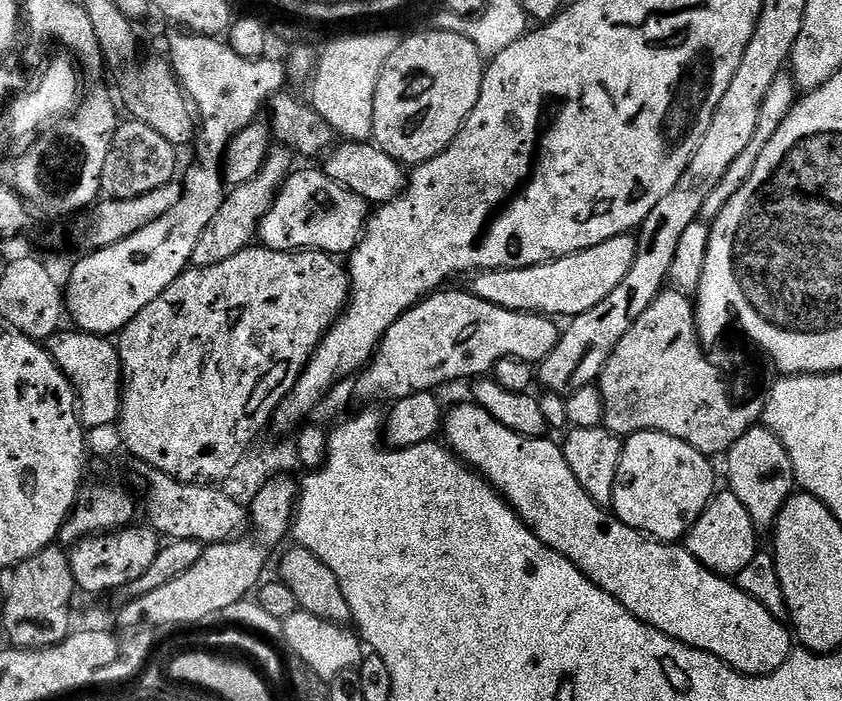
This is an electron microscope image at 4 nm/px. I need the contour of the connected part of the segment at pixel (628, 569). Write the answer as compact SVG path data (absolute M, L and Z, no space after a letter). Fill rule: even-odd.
M471 402L460 404L457 408L449 407L447 409L442 425L442 436L446 441L447 447L451 449L451 451L455 452L469 468L478 470L480 475L508 501L508 505L516 511L520 520L540 539L541 542L546 546L550 546L550 550L562 554L579 570L580 573L582 573L582 575L593 580L602 590L606 590L606 594L610 594L615 598L627 612L634 614L634 618L638 618L643 624L650 625L654 630L658 630L662 634L666 634L670 638L674 638L686 646L697 648L703 652L709 652L711 656L717 656L723 664L730 665L734 671L743 672L746 676L769 676L771 672L782 667L784 663L788 661L789 656L792 655L794 651L793 633L789 631L781 621L776 620L774 614L770 614L770 610L766 610L761 604L754 602L754 598L742 594L742 590L737 588L731 579L718 576L708 568L700 567L700 563L689 554L687 547L677 546L672 542L664 543L659 540L651 539L645 536L644 533L638 532L630 526L626 526L611 511L598 507L590 498L590 494L586 494L586 490L582 490L581 484L578 483L578 478L574 478L574 474L570 470L570 466L567 464L566 458L564 457L563 447L561 447L557 441L555 444L555 442L552 441L552 438L537 438L535 436L514 434L514 430L506 430L506 426L502 426L502 422L490 418L490 414L486 410L482 410L476 404Z

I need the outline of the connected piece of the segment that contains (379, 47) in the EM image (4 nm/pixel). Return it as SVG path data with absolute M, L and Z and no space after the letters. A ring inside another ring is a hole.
M372 32L369 36L344 36L341 40L332 40L325 46L324 52L319 53L318 63L311 81L312 97L310 103L312 108L326 122L330 122L333 133L337 137L343 138L348 142L368 142L372 140L374 130L374 94L378 86L378 78L382 74L385 62L398 50L401 37L395 36L392 32Z

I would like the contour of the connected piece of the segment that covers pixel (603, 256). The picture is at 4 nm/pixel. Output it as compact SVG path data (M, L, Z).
M635 235L615 236L590 250L575 252L538 266L495 268L475 273L471 277L470 291L478 298L506 310L532 312L535 316L549 318L571 318L586 314L586 310L594 310L602 298L610 298L618 282L630 274L635 253Z

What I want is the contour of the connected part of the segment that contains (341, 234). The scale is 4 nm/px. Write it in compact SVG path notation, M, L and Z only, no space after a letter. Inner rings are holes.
M296 170L276 193L275 202L262 218L258 240L263 247L275 252L311 250L327 252L333 258L340 258L356 249L369 215L369 205L363 198L331 180L323 170Z

